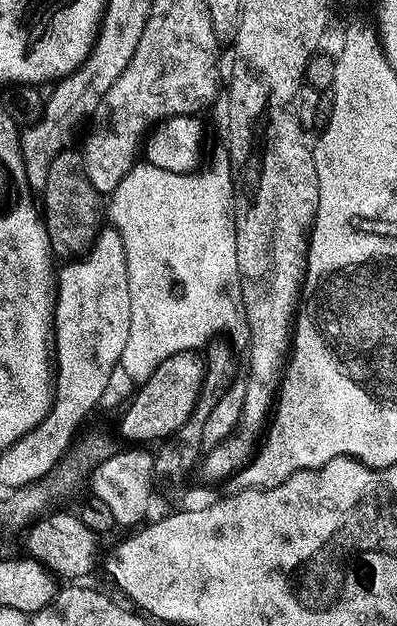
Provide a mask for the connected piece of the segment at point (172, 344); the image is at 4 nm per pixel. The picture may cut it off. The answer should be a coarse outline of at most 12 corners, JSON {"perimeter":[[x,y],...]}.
{"perimeter":[[139,162],[109,196],[131,380],[231,320],[237,180]]}

